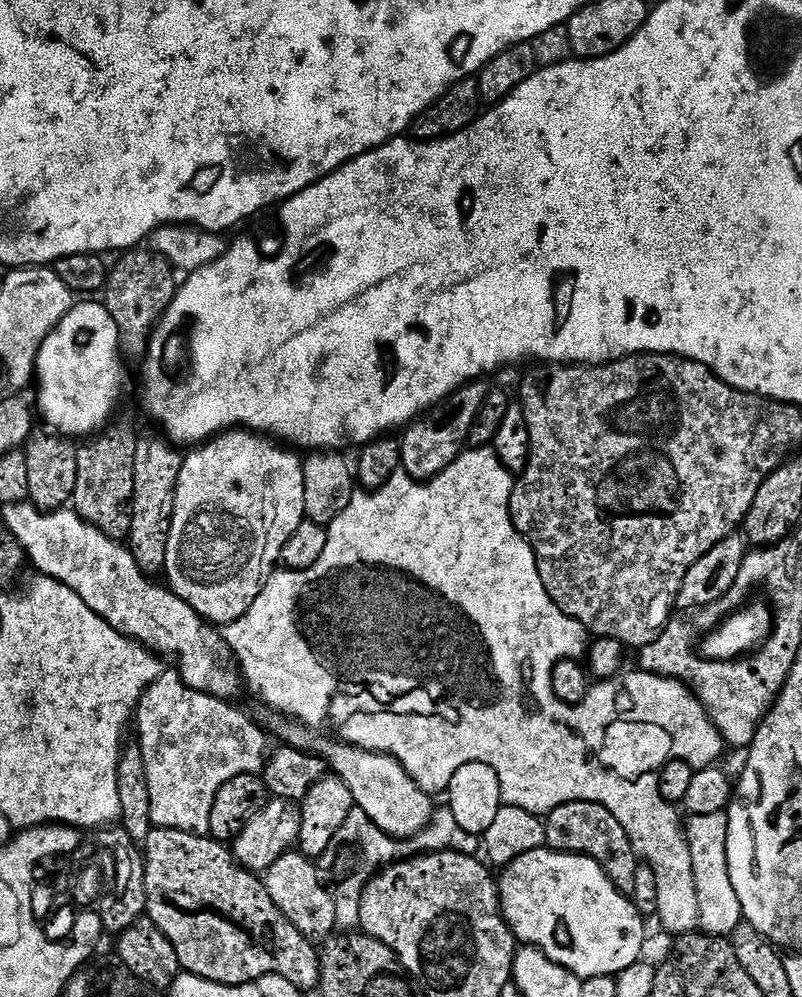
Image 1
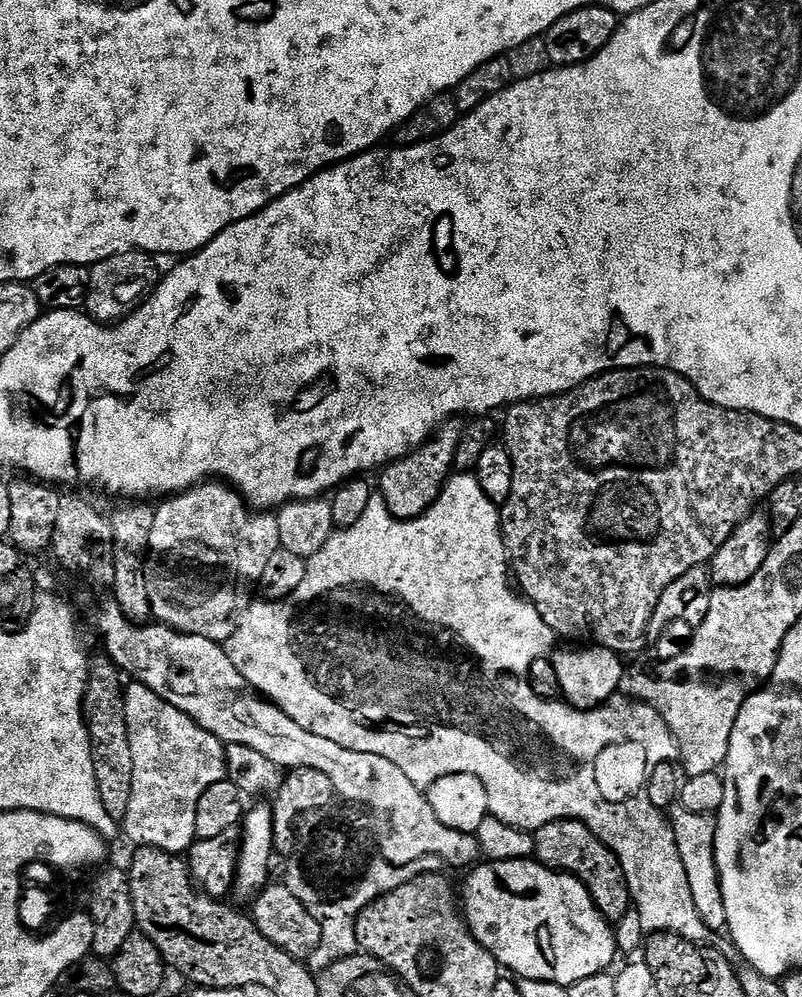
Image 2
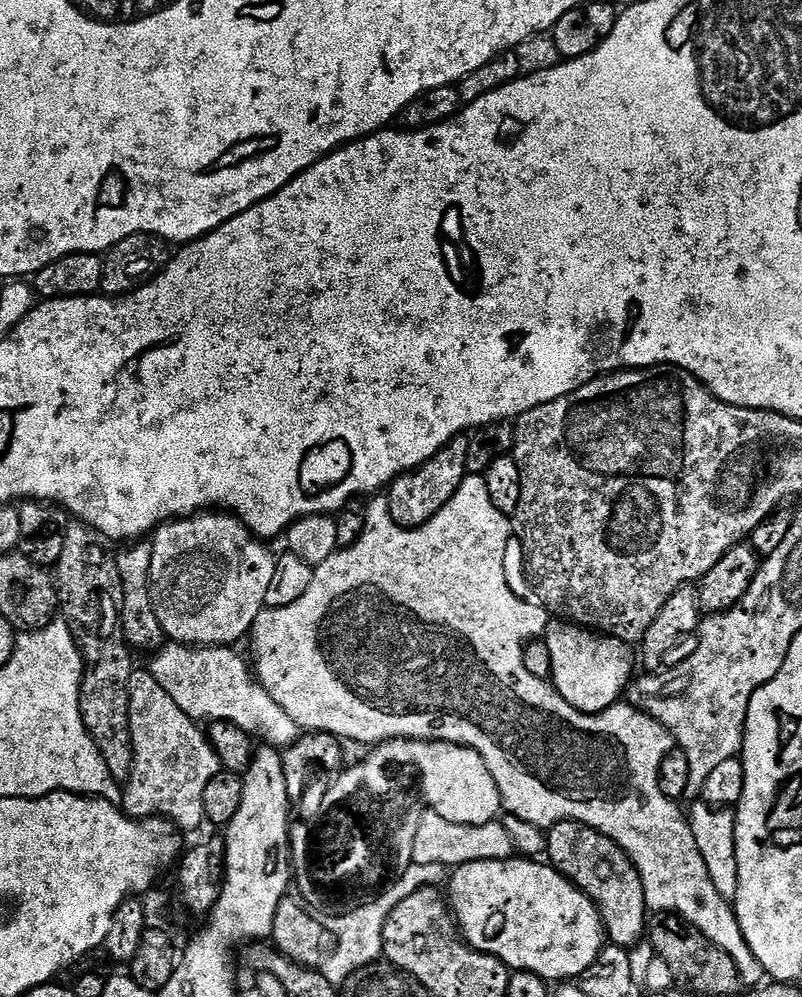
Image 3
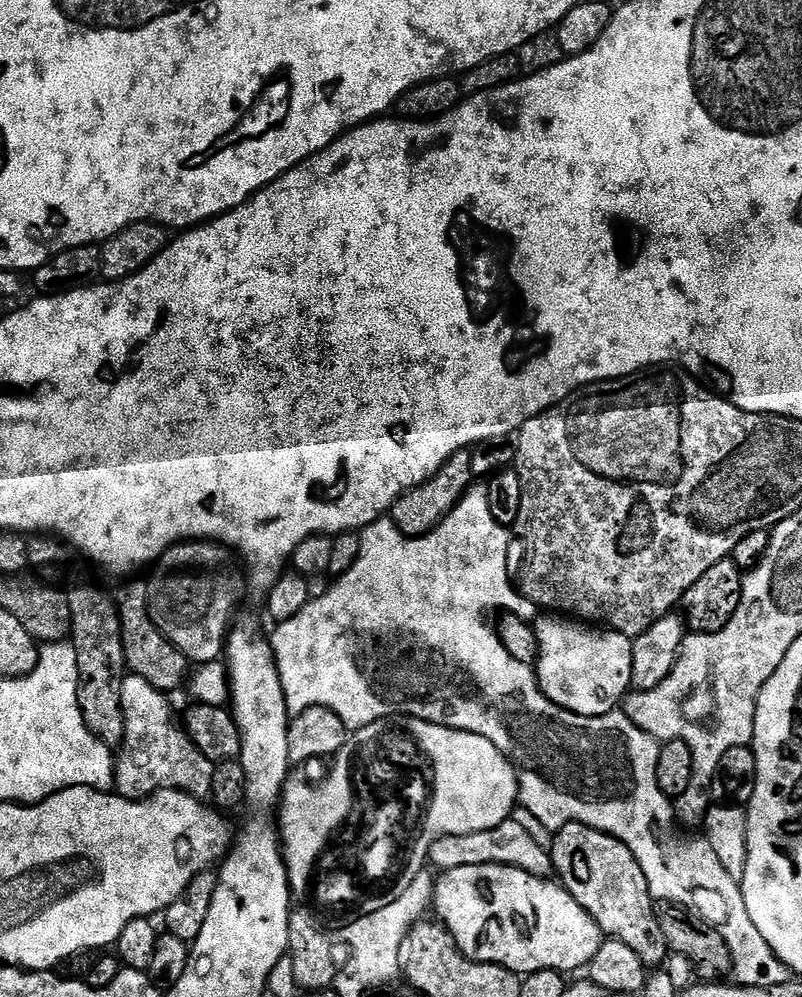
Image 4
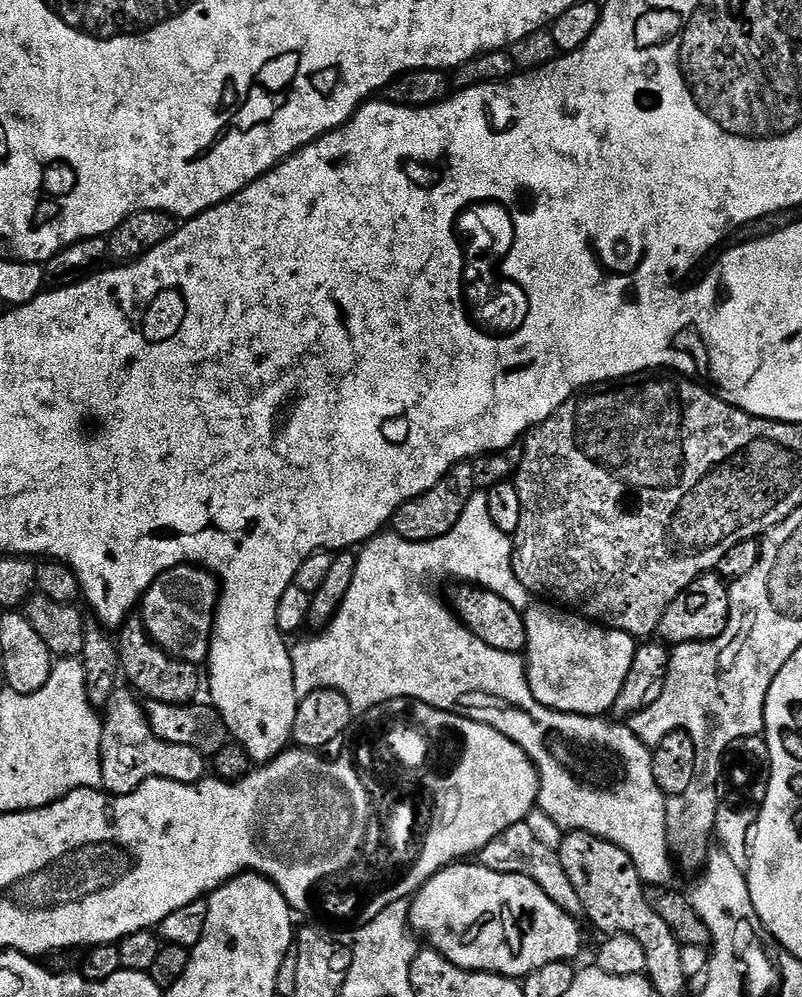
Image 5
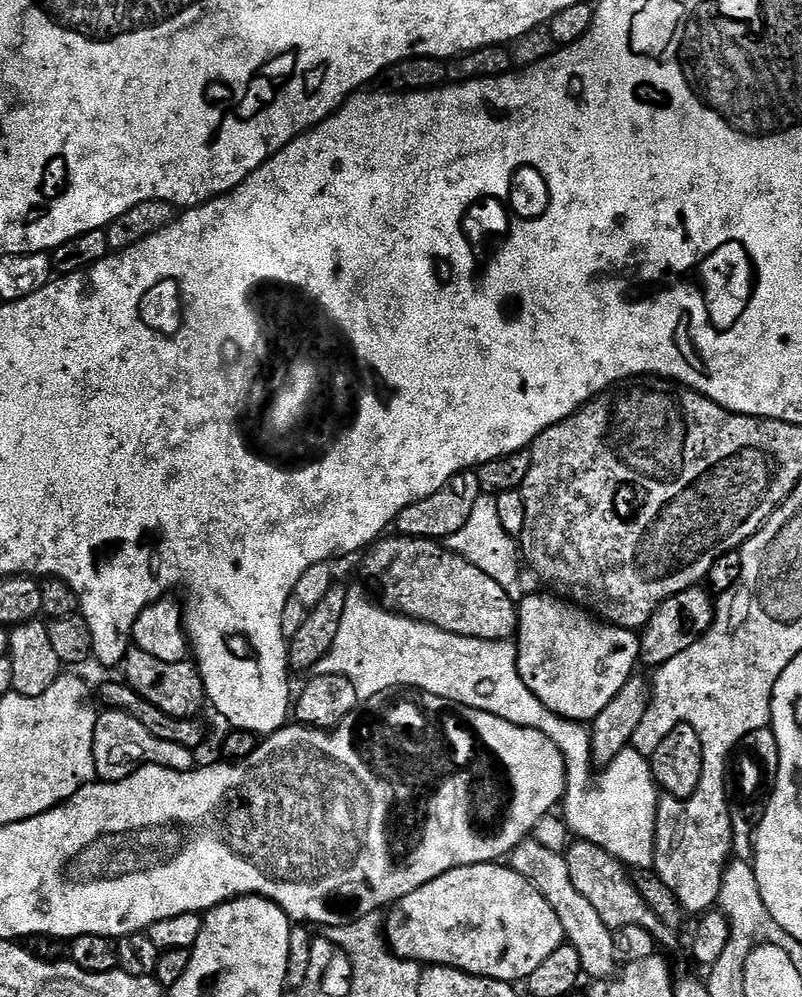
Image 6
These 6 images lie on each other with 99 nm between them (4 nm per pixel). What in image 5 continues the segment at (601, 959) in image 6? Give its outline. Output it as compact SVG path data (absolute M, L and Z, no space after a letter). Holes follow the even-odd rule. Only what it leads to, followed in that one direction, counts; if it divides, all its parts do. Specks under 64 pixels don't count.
M520 821L508 827L502 835L496 836L481 849L478 853L478 860L484 868L492 869L496 873L521 873L530 877L563 912L568 912L574 917L581 915L580 899L570 878L566 878L566 870L562 870L557 849L538 842L527 821Z

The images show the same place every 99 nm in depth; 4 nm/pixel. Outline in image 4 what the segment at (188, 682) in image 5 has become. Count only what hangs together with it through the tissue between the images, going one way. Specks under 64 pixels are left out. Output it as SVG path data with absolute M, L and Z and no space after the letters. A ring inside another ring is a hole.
M136 580L128 588L128 593L118 600L121 624L121 642L124 647L124 663L127 671L134 676L146 678L150 686L165 694L172 694L176 687L185 683L190 672L188 661L173 644L154 626L150 618L150 594L148 580Z

